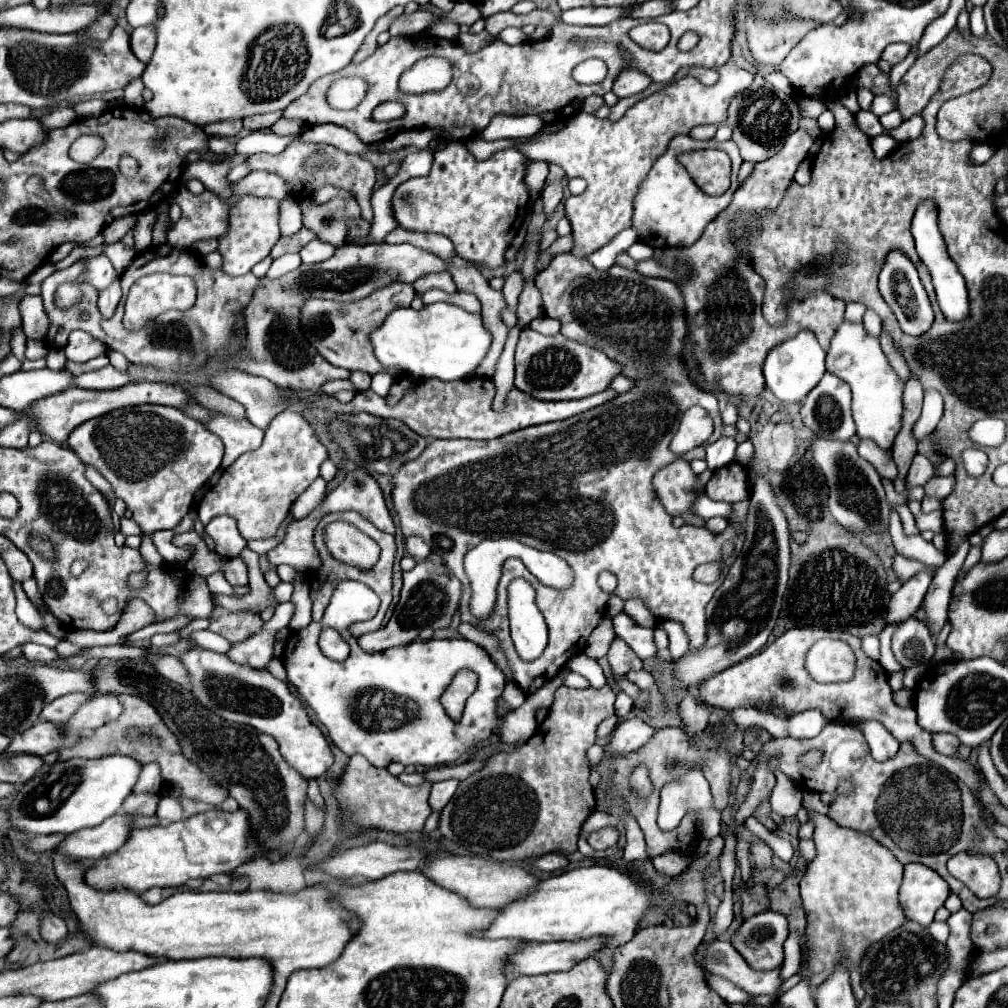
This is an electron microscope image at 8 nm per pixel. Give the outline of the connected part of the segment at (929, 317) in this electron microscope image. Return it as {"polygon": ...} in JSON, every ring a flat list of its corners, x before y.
{"polygon":[[891,252,887,256,887,262,879,274,879,290,883,300,887,302,887,306,893,310,895,318,899,320,899,326,905,334,911,336,921,336,923,332,927,332,933,324,933,308,929,304,927,292,917,276,915,266,909,262,909,258,903,252]]}

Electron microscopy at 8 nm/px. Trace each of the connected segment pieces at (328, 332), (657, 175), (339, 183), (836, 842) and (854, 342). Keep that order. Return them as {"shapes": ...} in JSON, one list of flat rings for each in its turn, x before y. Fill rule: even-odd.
{"shapes":[[[391,284,385,288,375,290,365,300,359,302,337,302,337,300,325,300,325,298,309,298,301,308,301,326,305,338,311,342,311,346,333,366,347,368,349,372,361,370,367,374,375,374,381,368,377,358,373,356,373,348,369,344,369,332,377,328,389,312,395,308,407,308,411,306,415,292,411,284]],[[679,134,671,140,667,152,655,162,643,184,639,186,639,192,635,196,635,212,633,212,633,228,639,232,641,240,659,240,659,244,665,246,691,246,697,242,705,230,705,226,729,206,733,192,739,188,737,182,737,172,741,166,743,158,739,156,739,148,735,148,733,140,727,142,717,142,715,138,711,140,695,140,689,134],[701,148,717,148,729,154,733,162,733,172,731,172,731,188,723,196,707,196,705,192,699,190,699,186,691,180,687,170,677,162,677,154,687,152,687,150,701,150]],[[297,136,281,154,277,154,277,156,253,154,247,158,247,164,251,166,251,170,267,170,267,172,275,172,275,174,283,176,293,186,295,198,311,196,311,192,315,188,321,188,323,184,331,184,335,188,349,190,349,192,353,192,353,198,359,202,359,206,363,210,363,218,371,220,371,216,373,216,369,198,371,198,371,190,377,182,377,172,373,170,373,164,361,156,345,154,327,144,303,144]],[[813,812,813,822,815,822,815,846,817,846,817,856,807,864,805,874,799,882,801,888,801,898,803,898,803,908,807,914,807,928,805,928,805,938,807,938,807,956,799,968,799,976,809,982,809,988,815,988,831,976,831,972,839,964,847,966,859,966,867,948,875,942,887,936,887,932,893,932,895,928,903,926,907,918,903,916,903,910,899,908,897,902,897,892,903,876,903,864,895,860,893,852,879,844,873,836,855,832,851,828,839,828,833,824,827,816]],[[843,320,831,338,827,350,827,372,833,372,851,386,853,392,853,420,857,424,857,436,873,440,879,448,889,452,893,440,903,426,903,380,891,368,883,354,879,340,867,336,861,322]]]}

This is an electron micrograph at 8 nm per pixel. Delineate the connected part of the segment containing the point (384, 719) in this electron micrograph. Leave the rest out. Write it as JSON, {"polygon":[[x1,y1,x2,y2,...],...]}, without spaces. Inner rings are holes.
{"polygon":[[343,580,337,584,323,618,303,630,291,632,287,638,283,654,287,678,315,710,333,744,347,756,365,756,377,768,387,768,391,762,435,768,459,760,469,748,489,740,499,726,497,700,505,688,505,676,491,662,489,654,463,638,427,641,417,638,407,646,367,654,357,646,357,638,349,636,347,628,373,618,378,609,379,598,371,588,355,580],[323,628,337,630,349,644,351,654,347,660,335,662,323,656,317,644],[459,670,475,672,479,686,469,696,463,716,455,722,439,698]]}

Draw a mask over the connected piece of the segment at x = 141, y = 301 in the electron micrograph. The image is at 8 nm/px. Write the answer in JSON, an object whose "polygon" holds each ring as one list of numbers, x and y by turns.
{"polygon":[[149,274,131,286,129,298,125,302,125,318,123,324,129,330,143,328,149,320,157,318,165,310,187,310,195,302,195,284,187,276,175,276,175,274]]}

